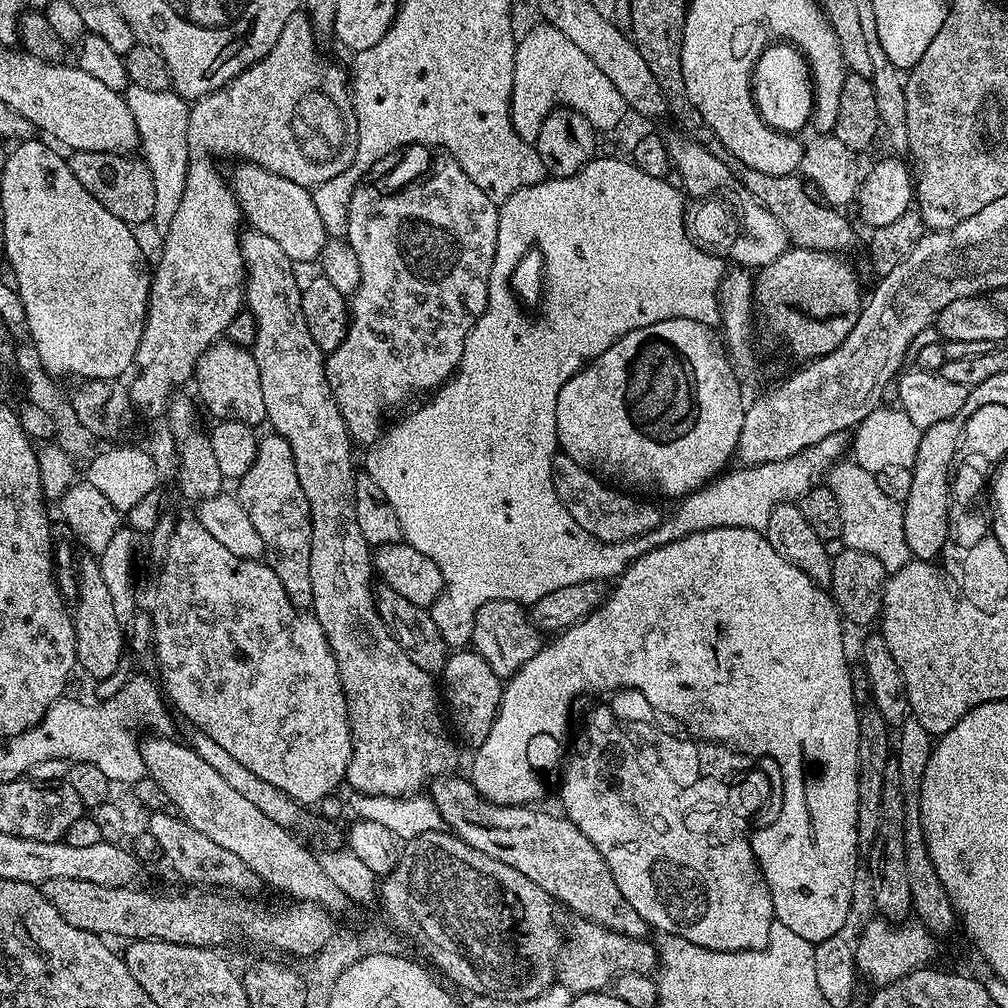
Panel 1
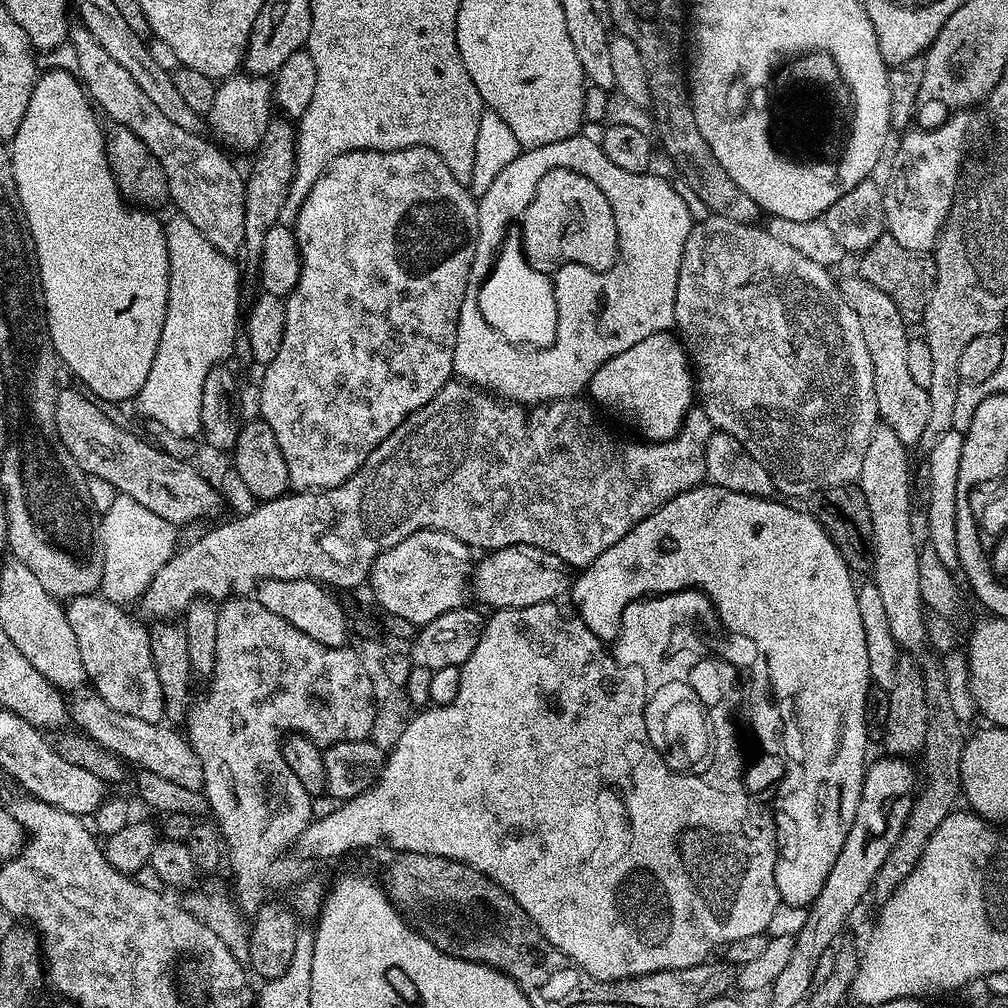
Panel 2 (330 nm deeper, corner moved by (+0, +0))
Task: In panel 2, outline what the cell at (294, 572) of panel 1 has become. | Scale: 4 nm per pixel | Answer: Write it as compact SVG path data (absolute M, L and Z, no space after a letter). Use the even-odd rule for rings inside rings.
M399 148L393 152L375 152L374 150L347 152L338 158L334 158L334 162L318 178L318 182L314 182L314 190L310 190L310 194L306 194L306 202L302 202L302 206L298 210L294 231L296 241L300 247L300 277L298 278L298 286L294 286L294 290L284 300L286 330L282 334L282 346L278 346L278 354L274 354L272 361L263 369L264 377L260 380L260 412L258 412L258 416L274 430L274 438L278 438L278 450L282 450L282 458L286 462L289 485L298 492L314 492L318 488L333 488L342 482L346 482L346 478L350 478L360 469L362 462L366 462L366 458L370 458L372 451L386 437L394 434L394 430L398 430L398 426L402 426L402 422L406 422L406 418L410 414L414 414L422 406L426 406L426 402L430 402L434 398L434 394L438 394L442 390L442 386L446 386L449 380L453 379L452 363L454 362L454 346L456 345L456 323L460 317L462 302L464 301L466 286L476 253L478 200L465 185L458 182L458 178L450 170L450 166L446 166L446 162L442 162L442 158L433 148Z

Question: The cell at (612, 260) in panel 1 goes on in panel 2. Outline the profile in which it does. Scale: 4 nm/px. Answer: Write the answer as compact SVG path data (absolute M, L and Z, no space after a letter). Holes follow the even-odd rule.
M577 134L550 146L521 151L514 162L510 162L510 166L506 166L506 170L494 178L490 190L486 190L486 194L478 200L476 253L456 323L456 344L504 344L504 352L494 352L480 366L452 366L452 370L459 379L521 406L549 404L551 400L577 397L578 380L586 386L590 378L598 374L598 366L610 362L614 354L630 350L630 346L642 342L642 338L650 338L650 334L667 332L676 323L674 298L678 270L694 215L688 209L687 202L662 177L614 166L614 162L610 162L610 158L606 158L600 149L599 143L593 137L591 140L584 135ZM552 166L568 166L588 174L600 188L606 190L610 202L614 204L620 226L622 256L612 272L602 276L596 268L578 260L566 260L554 268L528 268L520 256L518 232L504 230L506 222L528 202L538 176Z

